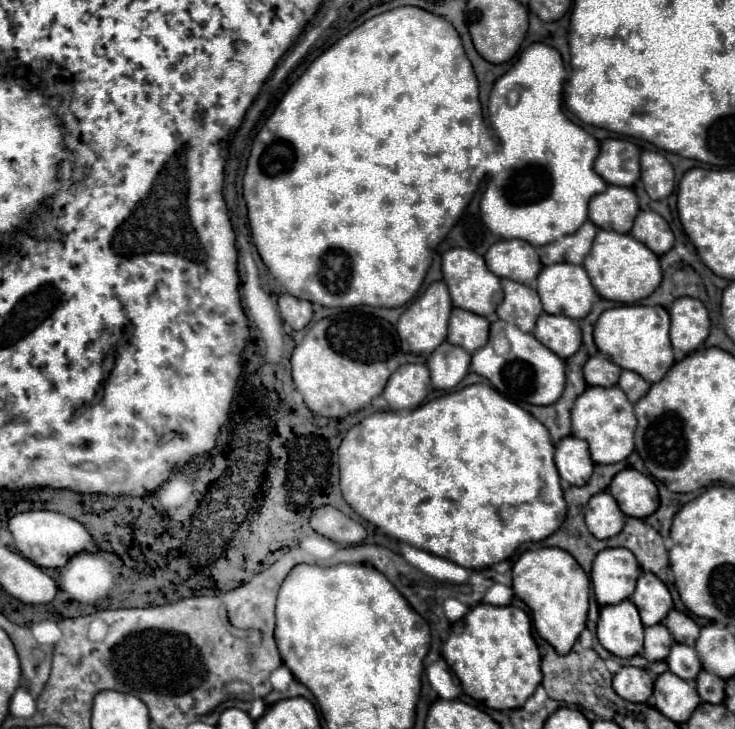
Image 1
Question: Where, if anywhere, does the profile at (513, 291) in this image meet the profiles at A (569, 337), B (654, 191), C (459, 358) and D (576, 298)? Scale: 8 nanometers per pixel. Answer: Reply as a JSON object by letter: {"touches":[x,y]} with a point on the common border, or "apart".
{"A":{"touches":[536,321]},"B":"apart","C":"apart","D":{"touches":[539,297]}}

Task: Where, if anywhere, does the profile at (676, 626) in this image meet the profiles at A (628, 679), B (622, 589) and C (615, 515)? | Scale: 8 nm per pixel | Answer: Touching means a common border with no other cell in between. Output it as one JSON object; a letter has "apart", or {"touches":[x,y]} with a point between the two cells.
{"A":"apart","B":"apart","C":"apart"}

